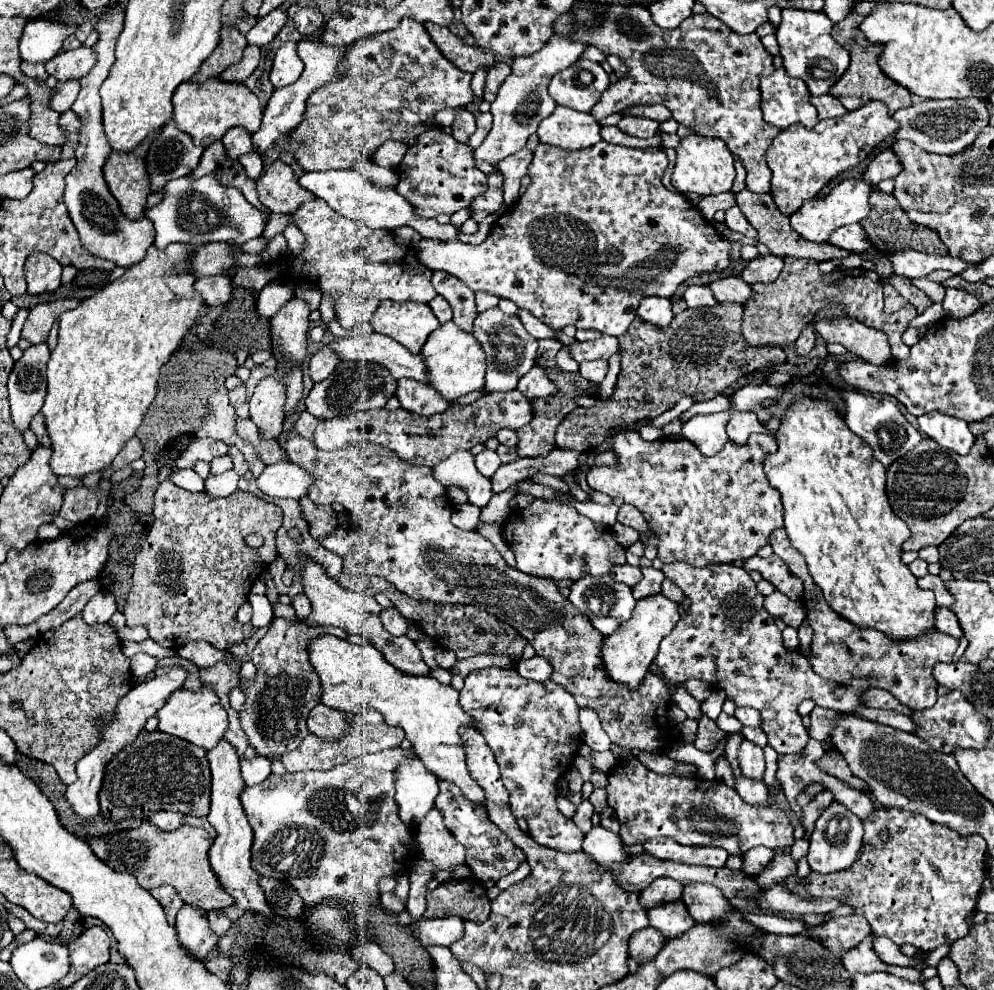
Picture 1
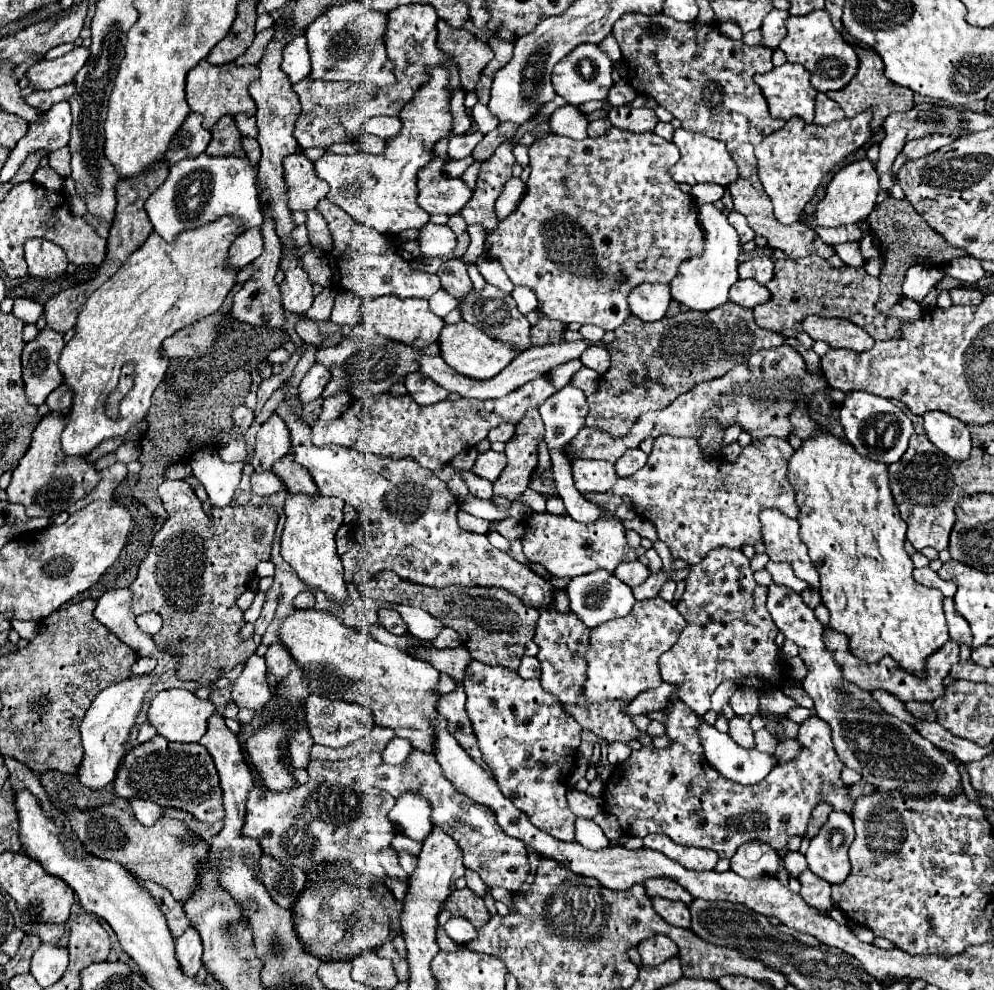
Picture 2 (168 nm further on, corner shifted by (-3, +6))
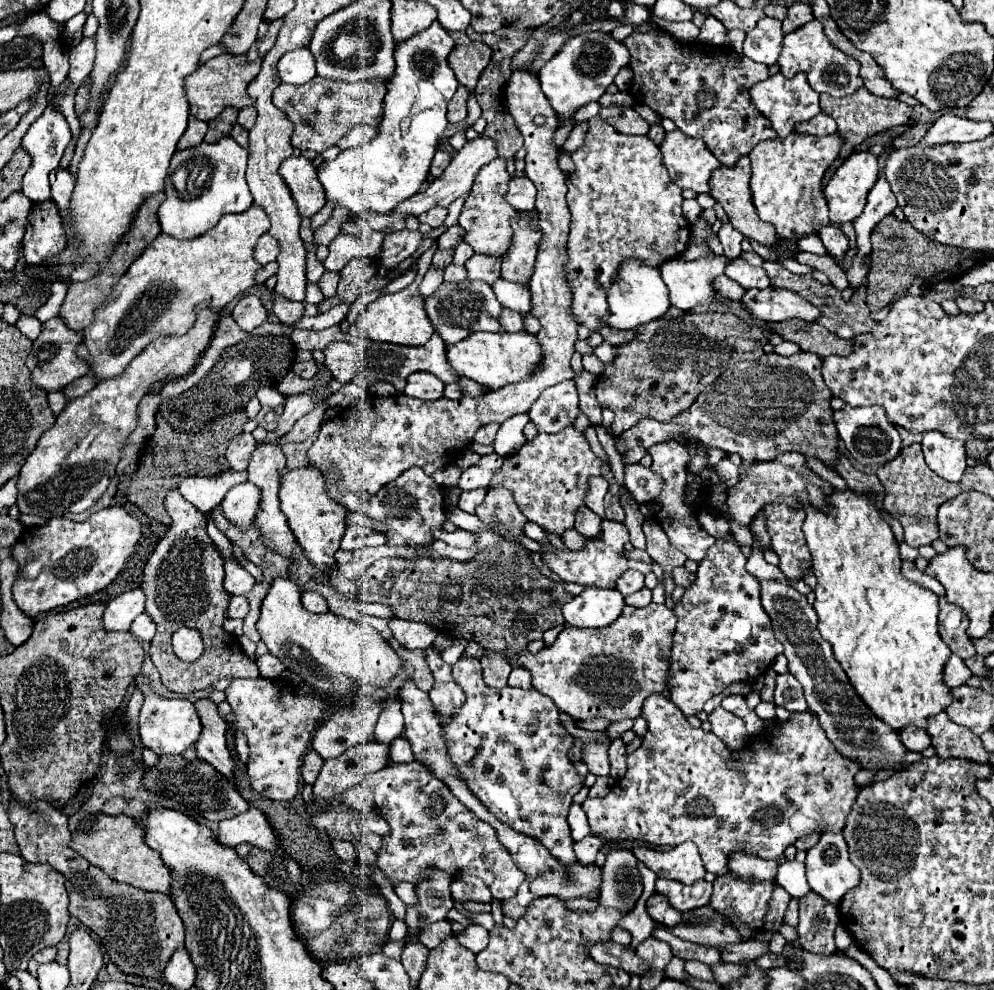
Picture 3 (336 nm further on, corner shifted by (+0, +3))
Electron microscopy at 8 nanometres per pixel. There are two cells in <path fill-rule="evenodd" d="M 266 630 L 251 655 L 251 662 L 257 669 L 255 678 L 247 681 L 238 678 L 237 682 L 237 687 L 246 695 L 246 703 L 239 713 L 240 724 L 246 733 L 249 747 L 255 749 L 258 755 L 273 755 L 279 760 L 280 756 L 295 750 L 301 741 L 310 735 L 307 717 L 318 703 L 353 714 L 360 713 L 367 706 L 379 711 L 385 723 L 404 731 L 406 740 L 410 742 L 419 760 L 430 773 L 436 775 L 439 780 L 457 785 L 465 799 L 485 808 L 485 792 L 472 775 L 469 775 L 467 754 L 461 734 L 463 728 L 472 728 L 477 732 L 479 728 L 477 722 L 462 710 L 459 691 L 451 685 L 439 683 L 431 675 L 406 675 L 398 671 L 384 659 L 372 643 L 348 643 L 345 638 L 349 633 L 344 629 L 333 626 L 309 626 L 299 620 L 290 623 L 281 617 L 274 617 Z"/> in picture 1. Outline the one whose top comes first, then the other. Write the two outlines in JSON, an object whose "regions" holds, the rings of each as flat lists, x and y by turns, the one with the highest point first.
{"regions":[[[281,617,272,618,266,630,251,655,251,662,257,669,255,678,247,681,238,678,237,687,246,695,239,719,249,747,260,756,273,755,279,760,310,735,307,717,310,710,321,703,322,683,310,663,308,644,322,635,346,638,349,633,333,626,305,625,299,620,290,623]],[[322,635,312,639,308,644,308,654,310,663,322,683,321,703,340,712,353,712,353,714,360,713,366,706,379,711,383,715,385,723,404,731,406,740,410,742,419,760,430,773,436,775,439,780,457,785,462,790,465,799,485,808,485,792,472,778,472,775,469,775,467,754,461,734,463,728,472,728,477,732,479,732,479,728,477,722,462,710,459,691,456,691,451,685,439,683,431,675,406,675,406,673,398,671,384,659,382,653,372,643,367,641,353,645,348,643,345,638]]]}

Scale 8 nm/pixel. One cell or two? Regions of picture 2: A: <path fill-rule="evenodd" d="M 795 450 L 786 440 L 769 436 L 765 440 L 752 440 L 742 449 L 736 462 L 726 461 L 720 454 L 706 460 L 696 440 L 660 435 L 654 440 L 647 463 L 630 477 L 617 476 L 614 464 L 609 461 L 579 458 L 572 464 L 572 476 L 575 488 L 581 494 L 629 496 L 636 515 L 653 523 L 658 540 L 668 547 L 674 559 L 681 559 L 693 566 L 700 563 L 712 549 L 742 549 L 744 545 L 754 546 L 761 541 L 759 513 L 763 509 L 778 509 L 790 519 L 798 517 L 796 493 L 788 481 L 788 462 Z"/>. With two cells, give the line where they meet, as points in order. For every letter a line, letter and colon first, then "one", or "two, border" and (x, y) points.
A: one

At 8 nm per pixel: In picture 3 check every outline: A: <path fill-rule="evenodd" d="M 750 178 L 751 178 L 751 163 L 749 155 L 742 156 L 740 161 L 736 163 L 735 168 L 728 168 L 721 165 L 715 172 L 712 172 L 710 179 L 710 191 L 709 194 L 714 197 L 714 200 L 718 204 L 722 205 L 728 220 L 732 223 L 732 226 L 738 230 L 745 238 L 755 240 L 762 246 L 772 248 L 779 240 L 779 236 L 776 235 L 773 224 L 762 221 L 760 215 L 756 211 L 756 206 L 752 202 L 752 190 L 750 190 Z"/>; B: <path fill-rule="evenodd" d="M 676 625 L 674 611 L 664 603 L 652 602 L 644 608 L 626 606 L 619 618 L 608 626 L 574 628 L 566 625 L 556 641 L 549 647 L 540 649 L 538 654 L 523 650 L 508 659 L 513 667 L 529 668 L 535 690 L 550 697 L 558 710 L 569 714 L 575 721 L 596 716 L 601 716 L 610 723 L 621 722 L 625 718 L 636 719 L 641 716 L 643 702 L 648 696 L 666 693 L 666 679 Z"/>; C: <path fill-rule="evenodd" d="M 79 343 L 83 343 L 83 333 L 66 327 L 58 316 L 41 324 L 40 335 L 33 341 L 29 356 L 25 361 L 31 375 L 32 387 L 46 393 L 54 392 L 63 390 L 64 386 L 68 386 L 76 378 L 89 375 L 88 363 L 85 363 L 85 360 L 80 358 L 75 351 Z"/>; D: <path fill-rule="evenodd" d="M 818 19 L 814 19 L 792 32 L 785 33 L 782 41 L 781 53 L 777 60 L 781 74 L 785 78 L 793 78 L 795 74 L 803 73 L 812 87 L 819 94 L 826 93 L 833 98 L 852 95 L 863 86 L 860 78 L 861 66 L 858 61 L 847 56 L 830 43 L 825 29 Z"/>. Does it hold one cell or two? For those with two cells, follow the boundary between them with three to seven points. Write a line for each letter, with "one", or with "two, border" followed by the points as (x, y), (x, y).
A: one
B: one
C: one
D: one

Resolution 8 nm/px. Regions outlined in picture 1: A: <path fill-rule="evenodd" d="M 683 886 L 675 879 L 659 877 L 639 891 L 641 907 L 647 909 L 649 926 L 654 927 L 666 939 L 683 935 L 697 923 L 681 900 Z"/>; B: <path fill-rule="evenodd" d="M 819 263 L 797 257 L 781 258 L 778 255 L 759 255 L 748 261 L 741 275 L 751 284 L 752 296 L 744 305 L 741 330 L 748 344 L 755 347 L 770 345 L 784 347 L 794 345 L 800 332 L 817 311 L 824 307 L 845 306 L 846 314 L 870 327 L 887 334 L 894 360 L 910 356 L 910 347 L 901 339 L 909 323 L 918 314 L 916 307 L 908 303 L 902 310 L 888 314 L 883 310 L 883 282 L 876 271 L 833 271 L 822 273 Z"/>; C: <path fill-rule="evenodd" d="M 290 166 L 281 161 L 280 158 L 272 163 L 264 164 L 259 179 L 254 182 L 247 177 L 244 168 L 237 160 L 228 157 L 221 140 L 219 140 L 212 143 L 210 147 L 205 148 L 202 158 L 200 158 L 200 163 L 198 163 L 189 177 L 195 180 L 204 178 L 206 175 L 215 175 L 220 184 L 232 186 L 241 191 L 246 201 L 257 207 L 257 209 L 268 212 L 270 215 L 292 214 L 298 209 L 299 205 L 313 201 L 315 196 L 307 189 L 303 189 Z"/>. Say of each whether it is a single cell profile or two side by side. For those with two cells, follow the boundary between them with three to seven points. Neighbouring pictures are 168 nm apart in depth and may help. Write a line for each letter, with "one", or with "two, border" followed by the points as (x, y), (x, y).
A: two, border (680, 900), (674, 899), (668, 902), (661, 902), (647, 910)
B: two, border (784, 258), (781, 270), (776, 278), (769, 282), (754, 282), (751, 284)
C: two, border (255, 182), (257, 198), (268, 211)

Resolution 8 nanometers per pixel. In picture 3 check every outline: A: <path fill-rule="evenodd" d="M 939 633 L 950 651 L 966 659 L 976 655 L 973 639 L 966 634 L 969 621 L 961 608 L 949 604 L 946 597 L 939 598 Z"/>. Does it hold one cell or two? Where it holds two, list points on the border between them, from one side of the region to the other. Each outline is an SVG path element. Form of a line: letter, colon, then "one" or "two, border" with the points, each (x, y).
A: one

